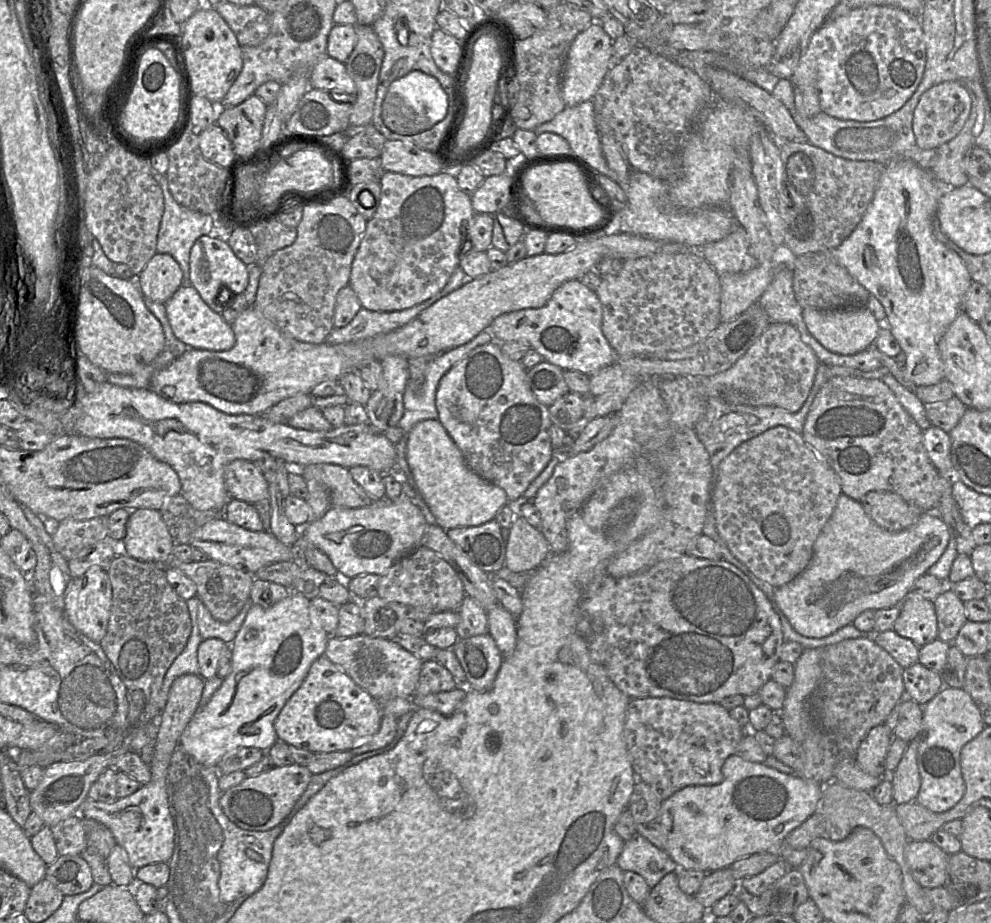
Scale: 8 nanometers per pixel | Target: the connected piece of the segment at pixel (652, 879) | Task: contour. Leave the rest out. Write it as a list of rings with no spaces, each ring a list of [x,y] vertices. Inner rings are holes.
[[[636,833],[624,843],[616,863],[621,870],[642,876],[652,889],[667,874],[679,870],[677,863],[662,849]]]

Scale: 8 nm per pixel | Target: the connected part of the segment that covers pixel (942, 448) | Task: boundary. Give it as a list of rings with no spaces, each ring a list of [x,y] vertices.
[[[931,425],[923,431],[923,442],[927,454],[941,477],[954,483],[958,474],[951,458],[951,437],[939,427]]]

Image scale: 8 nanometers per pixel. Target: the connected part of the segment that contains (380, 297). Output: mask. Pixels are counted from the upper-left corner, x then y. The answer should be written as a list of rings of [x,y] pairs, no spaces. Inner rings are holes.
[[[454,171],[433,176],[408,176],[384,172],[381,199],[354,256],[349,286],[357,294],[362,307],[372,311],[399,311],[431,298],[449,281],[460,260],[460,243],[466,239],[467,221],[473,217],[470,197],[458,186]]]

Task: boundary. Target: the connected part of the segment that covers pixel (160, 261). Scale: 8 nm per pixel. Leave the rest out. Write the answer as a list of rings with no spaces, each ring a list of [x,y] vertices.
[[[156,253],[136,277],[136,283],[149,300],[165,304],[182,286],[183,273],[177,261],[166,253]]]

